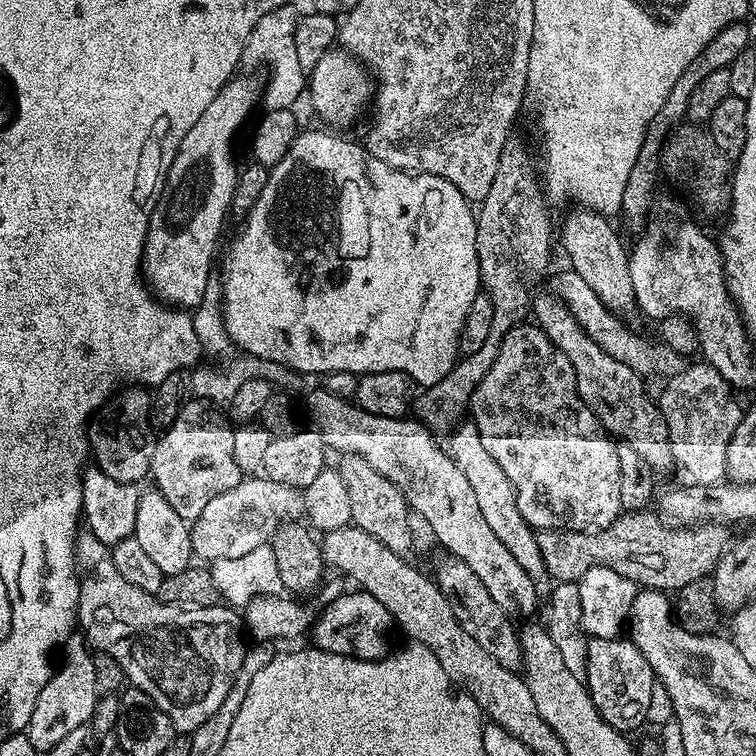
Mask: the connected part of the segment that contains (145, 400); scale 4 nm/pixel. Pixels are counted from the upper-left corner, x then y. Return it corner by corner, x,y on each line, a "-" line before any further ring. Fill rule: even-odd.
144,386
121,387
99,413
98,419
89,423
88,447
95,467
123,484
139,485
140,479
147,477
152,471
152,459
158,439
157,433
152,433
152,397
153,393

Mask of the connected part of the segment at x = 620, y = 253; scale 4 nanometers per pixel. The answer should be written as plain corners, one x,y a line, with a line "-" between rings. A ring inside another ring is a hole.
583,206
573,209
564,220
564,252
572,263
569,264
571,271
590,282
590,290
598,294
598,298
607,308
617,314
628,314
628,311
637,307
634,282
630,280
629,249
626,244
624,248
624,240
616,233
609,217

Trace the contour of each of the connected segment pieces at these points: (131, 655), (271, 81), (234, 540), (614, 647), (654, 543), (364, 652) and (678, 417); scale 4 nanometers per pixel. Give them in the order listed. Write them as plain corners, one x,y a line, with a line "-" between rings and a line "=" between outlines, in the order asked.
90,531
76,537
76,570
80,573
80,597
76,618
78,628
96,652
105,652
122,666
127,683
141,688
172,720
177,733
190,734
230,694
246,651
246,627
241,613
232,606
193,608
182,604
167,604
159,595
142,590
128,582
112,561
109,545
98,542
=
286,2
276,10
270,10
250,30
250,38
244,43
243,63
265,64
268,67
268,85
262,88
262,104
269,112
292,108
295,100
305,95
306,74
302,66
298,66
298,53
294,46
294,30
298,19
298,11
292,2
=
244,478
238,486
234,486
234,490
226,490
226,494
213,498
202,514
191,521
192,551
204,562
240,558
250,554
250,550
268,544
281,524
299,521
304,515
304,494
301,489
267,478
=
589,639
586,683
598,714
602,714
602,718
610,722
614,730
632,734
635,728
645,727
650,696
658,681
652,673
650,662
646,662
642,650
638,650
631,639
=
645,510
625,511
610,526
587,532
544,530
537,535
536,541
542,550
542,558
544,565
548,567
549,575
557,581
579,582
582,574
586,574
586,570
594,566
602,566
622,574
622,578
630,578
641,589
655,588
658,592
675,594
690,582
711,577
726,547
724,532
726,532
725,525
715,522
673,526
661,519
655,511
=
351,590
319,609
311,626
310,639
324,652
352,656
355,660
378,660
389,651
388,631
391,628
394,628
392,615
378,598
363,590
=
706,362
700,364
689,363
681,372
667,377
664,389
658,395
660,413
666,418
668,436
672,440
672,452
676,456
676,464
684,467
692,484
719,484
727,477
726,450
730,450
730,438
738,430
738,422
742,415
742,404
739,404
732,395
734,389
731,384

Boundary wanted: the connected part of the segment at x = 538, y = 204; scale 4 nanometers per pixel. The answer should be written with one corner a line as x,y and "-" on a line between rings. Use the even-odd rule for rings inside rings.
510,138
504,146
502,158
498,158
498,174
494,174
490,194
486,194
479,205
476,218
476,257
480,260
480,283
483,295
494,302
494,326
490,326
490,338
486,338
481,348
457,359
446,378
437,384
427,385
421,391
424,393
415,397
415,415
429,432
451,433
465,419
478,382
482,382
486,370
494,366
501,340
514,325
525,323
530,312
530,291
526,285
532,286
543,278
552,254
552,218
548,207
550,204
537,163
535,166
522,141
-
528,246
530,262
522,262
523,256
528,253

